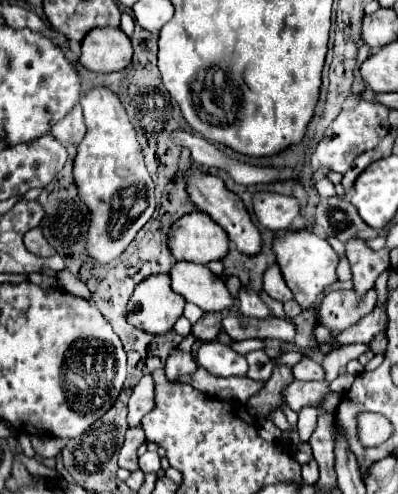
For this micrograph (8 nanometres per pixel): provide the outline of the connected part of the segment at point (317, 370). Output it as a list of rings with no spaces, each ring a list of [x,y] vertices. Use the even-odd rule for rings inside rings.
[[[301,359],[295,367],[293,367],[293,375],[295,379],[301,379],[301,381],[323,381],[325,379],[325,371],[321,367],[321,363],[317,363],[315,359]]]

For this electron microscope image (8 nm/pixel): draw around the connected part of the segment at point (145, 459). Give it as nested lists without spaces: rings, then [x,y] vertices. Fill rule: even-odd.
[[[145,451],[139,457],[139,469],[143,473],[157,473],[161,469],[161,459],[159,459],[157,451]]]

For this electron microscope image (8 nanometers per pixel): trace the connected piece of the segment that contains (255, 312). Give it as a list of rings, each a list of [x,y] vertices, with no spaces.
[[[241,287],[239,289],[239,309],[243,315],[247,317],[269,317],[269,309],[267,305],[259,299],[259,295],[255,291],[251,291],[249,287]]]

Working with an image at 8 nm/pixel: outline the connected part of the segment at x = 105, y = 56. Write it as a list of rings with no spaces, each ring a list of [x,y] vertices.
[[[97,27],[81,41],[81,65],[95,73],[123,71],[131,63],[131,39],[113,27]]]

